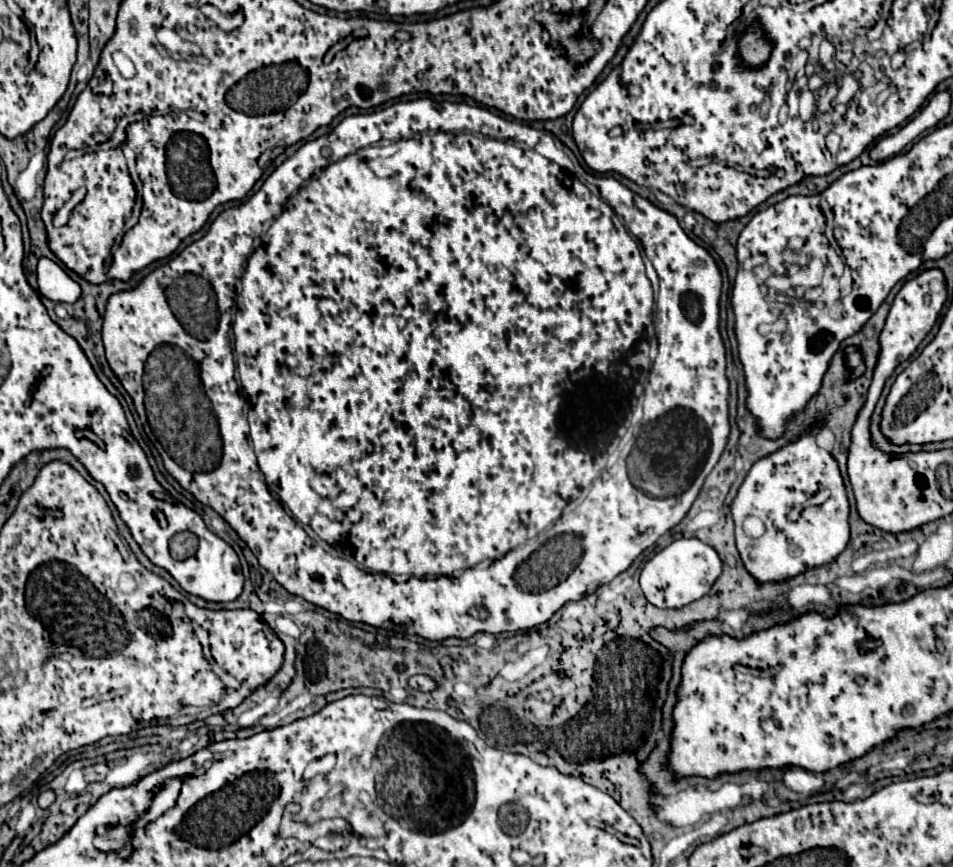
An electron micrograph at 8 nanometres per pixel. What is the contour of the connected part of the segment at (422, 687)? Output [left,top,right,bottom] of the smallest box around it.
[409,675,435,691]

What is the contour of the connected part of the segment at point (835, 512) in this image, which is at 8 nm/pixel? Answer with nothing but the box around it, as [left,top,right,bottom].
[731,429,850,583]

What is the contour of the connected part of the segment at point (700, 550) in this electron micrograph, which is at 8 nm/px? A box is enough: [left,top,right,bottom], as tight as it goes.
[641,537,723,609]

